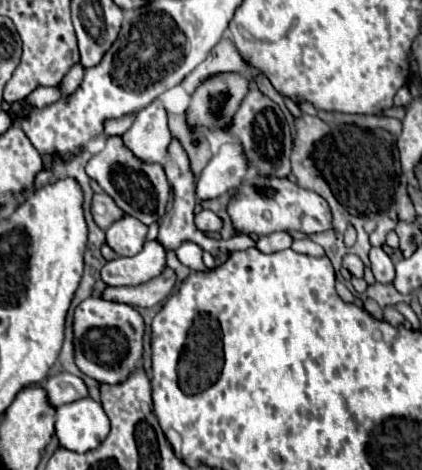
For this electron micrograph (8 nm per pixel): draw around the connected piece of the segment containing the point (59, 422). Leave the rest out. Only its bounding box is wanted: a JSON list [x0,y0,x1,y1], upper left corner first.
[56,398,110,452]

